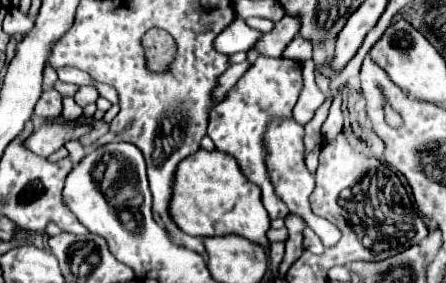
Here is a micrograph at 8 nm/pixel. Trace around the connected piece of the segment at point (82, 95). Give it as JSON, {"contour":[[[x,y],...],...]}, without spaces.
{"contour":[[[80,86],[78,92],[74,94],[74,100],[78,106],[92,104],[92,102],[96,102],[96,98],[98,98],[98,90],[94,86]]]}

